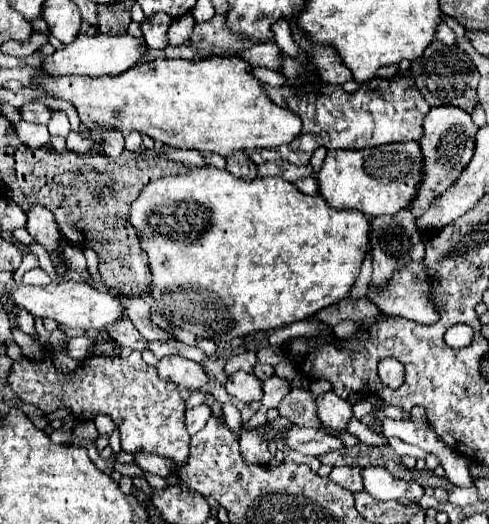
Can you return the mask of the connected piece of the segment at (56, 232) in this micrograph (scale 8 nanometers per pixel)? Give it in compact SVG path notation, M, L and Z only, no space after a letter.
M36 205L32 207L28 213L28 223L26 223L26 229L28 233L32 235L32 239L36 243L40 243L48 253L60 257L60 265L56 267L56 273L60 277L64 277L68 271L72 271L68 267L68 261L64 259L62 255L62 245L64 245L64 237L62 237L62 231L52 215L52 211L48 211L46 207L42 205Z

